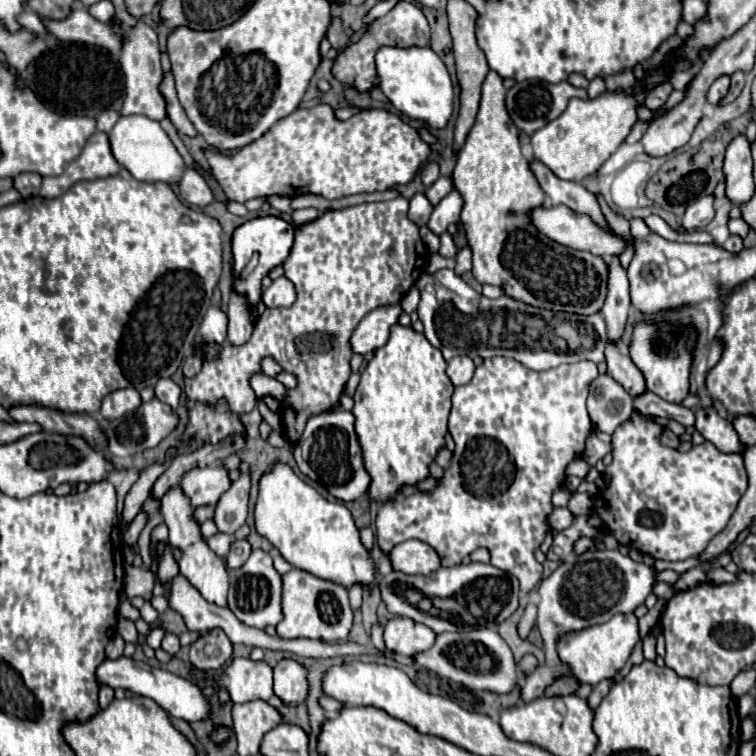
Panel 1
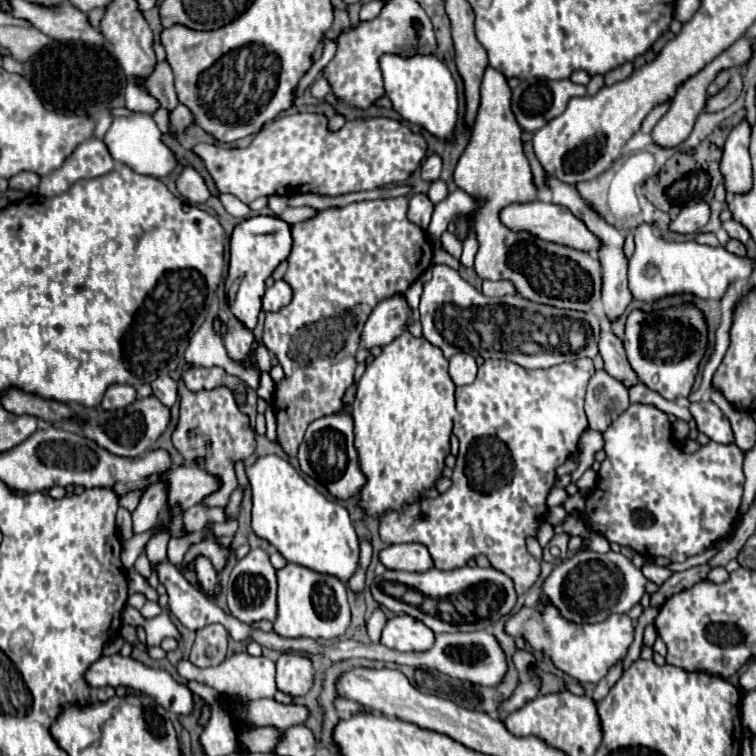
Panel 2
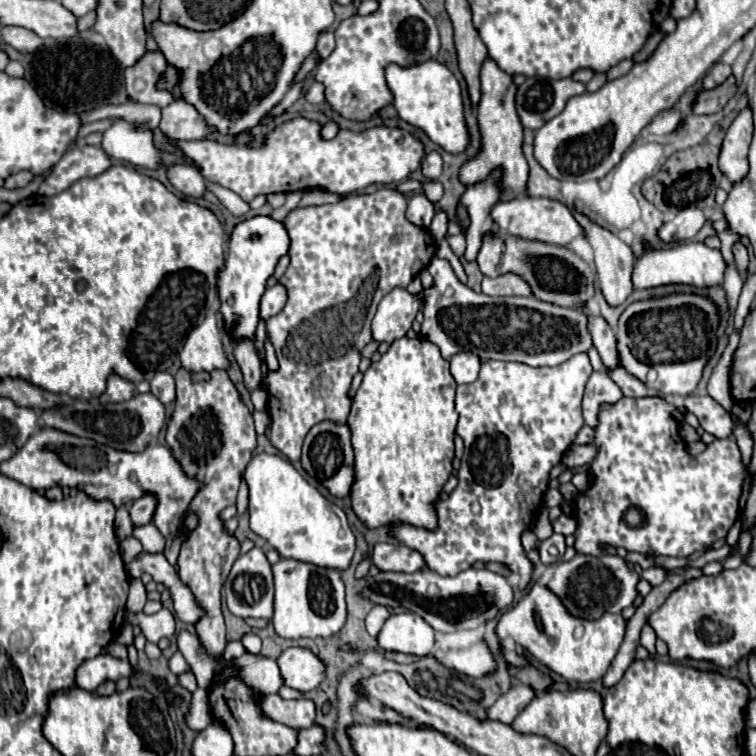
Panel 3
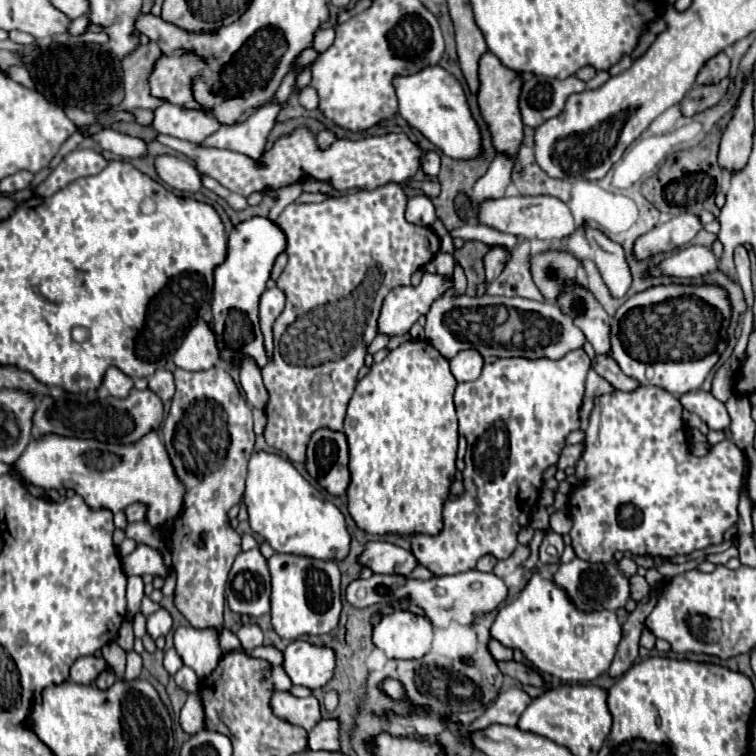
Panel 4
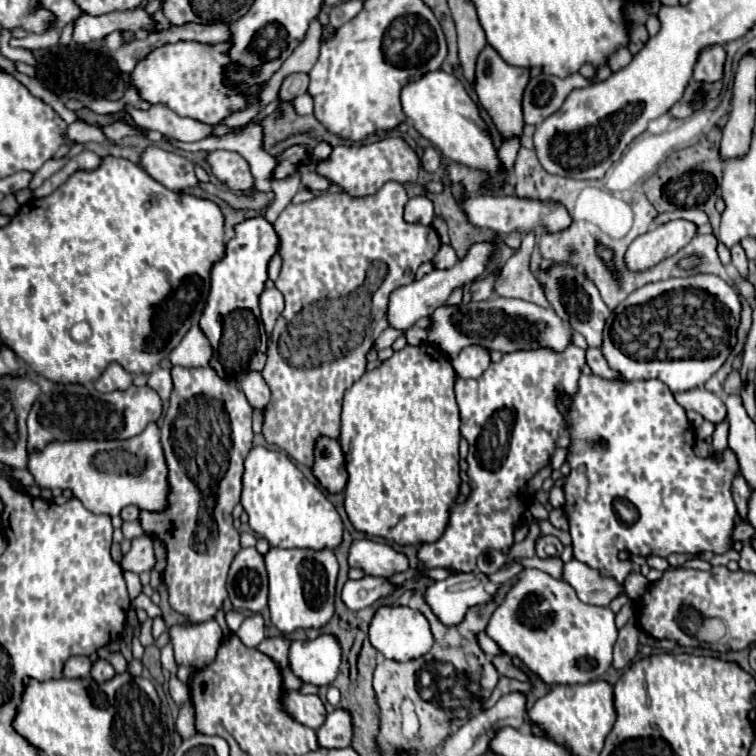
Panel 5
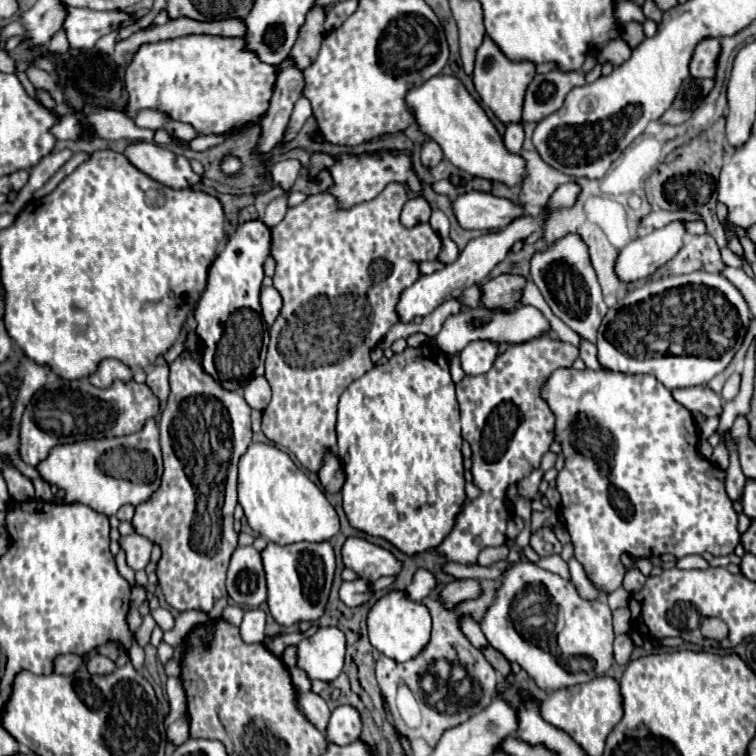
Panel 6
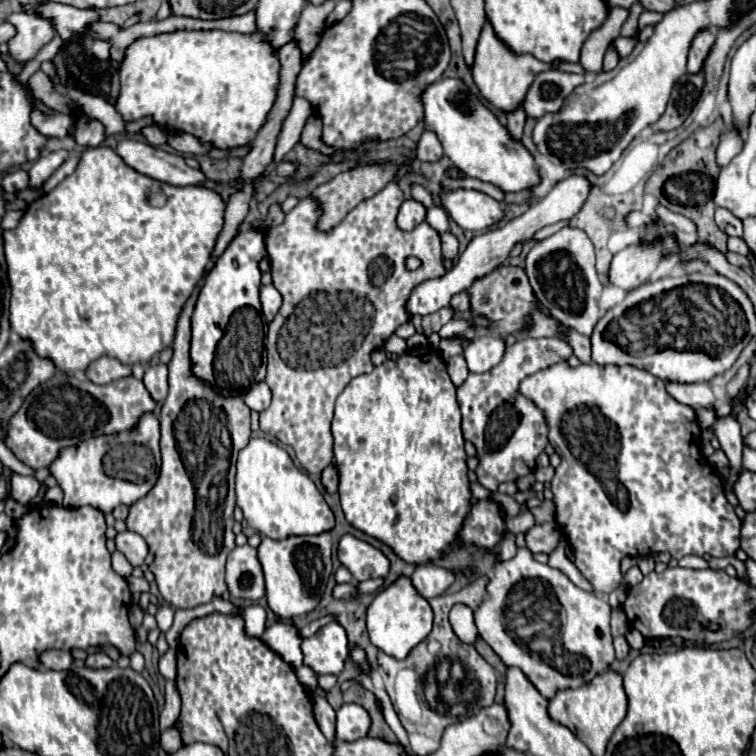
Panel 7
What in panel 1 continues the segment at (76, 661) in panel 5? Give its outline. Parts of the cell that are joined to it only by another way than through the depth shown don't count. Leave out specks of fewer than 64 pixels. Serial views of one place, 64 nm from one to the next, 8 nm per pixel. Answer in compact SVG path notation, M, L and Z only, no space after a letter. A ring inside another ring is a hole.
M120 656L116 660L110 660L106 658L98 668L96 668L96 680L100 684L106 684L110 688L124 688L124 690L130 690L132 694L138 694L138 696L146 696L146 698L152 698L160 708L164 708L170 716L174 718L182 718L186 722L194 722L194 720L202 720L208 716L208 702L206 698L200 694L200 688L198 684L186 680L186 678L180 678L168 670L162 670L162 668L152 668L148 666L146 662L138 662L138 660L132 660L132 658L126 658L126 656Z

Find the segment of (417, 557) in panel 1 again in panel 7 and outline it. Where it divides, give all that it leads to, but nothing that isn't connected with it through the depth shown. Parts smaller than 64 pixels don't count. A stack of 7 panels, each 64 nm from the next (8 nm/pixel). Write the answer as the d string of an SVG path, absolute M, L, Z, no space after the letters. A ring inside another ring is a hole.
M344 534L338 542L338 560L350 570L356 582L368 578L382 578L388 574L388 558L370 546L364 540L354 538L352 534Z

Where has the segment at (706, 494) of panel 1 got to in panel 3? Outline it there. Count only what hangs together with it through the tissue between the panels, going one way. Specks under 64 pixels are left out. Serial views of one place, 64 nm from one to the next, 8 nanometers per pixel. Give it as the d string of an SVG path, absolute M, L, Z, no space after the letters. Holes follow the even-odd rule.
M624 396L622 400L618 400L616 404L602 404L600 414L598 414L598 424L594 426L594 446L598 448L596 458L590 462L590 474L592 474L592 482L584 492L578 492L578 496L574 498L574 506L576 506L576 520L578 520L578 528L574 532L576 538L576 552L578 554L588 554L588 556L602 556L602 546L612 546L612 548L626 548L630 552L640 552L646 556L678 556L678 558L686 558L694 552L700 552L708 546L712 546L716 540L724 538L728 534L728 530L734 526L734 522L738 520L740 514L740 496L742 496L742 482L744 482L744 466L740 460L740 450L736 444L736 438L724 438L724 440L714 440L702 454L698 456L690 456L686 452L686 446L680 438L678 432L678 422L674 418L678 406L662 396L642 396L642 398L628 398Z

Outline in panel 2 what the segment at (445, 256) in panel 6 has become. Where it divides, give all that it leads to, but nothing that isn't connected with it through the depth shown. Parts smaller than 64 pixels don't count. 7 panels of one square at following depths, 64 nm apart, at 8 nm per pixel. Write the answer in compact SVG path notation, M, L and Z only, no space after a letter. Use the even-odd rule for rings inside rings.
M432 264L430 270L432 280L424 284L420 298L420 322L424 338L438 346L444 358L466 352L482 356L484 360L508 360L524 368L550 368L582 356L594 358L598 354L600 322L596 316L532 304L532 300L524 300L518 294L488 298L446 264Z

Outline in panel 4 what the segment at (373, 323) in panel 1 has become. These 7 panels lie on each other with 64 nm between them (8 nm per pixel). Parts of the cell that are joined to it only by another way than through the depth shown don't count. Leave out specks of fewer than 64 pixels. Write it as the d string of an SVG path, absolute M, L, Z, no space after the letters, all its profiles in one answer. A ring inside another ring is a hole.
M424 272L422 282L418 286L398 286L394 288L386 300L378 318L378 330L382 334L400 336L410 330L410 326L432 306L432 300L438 300L454 286L450 276Z

